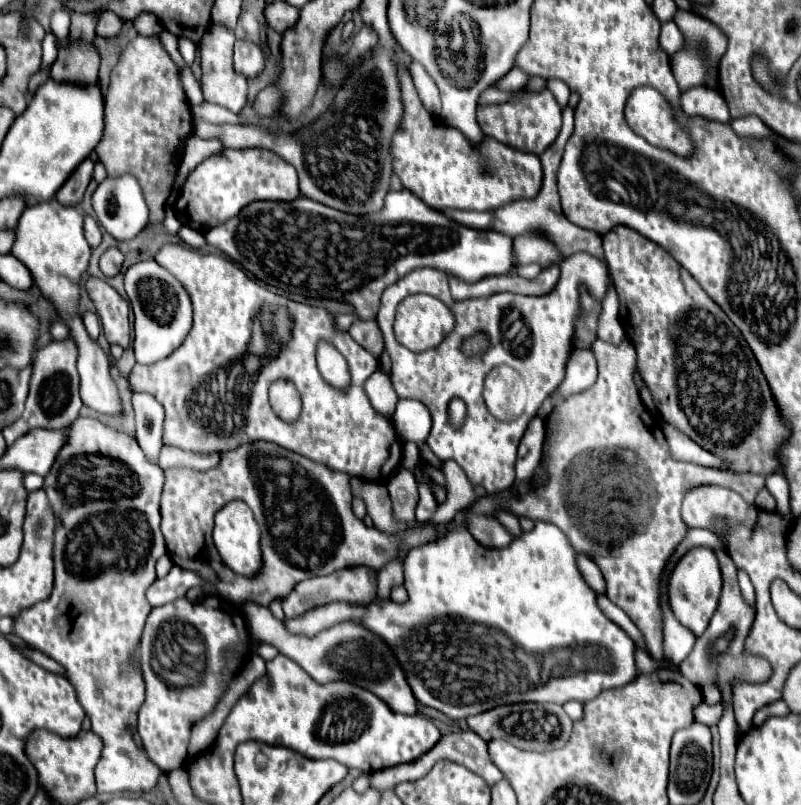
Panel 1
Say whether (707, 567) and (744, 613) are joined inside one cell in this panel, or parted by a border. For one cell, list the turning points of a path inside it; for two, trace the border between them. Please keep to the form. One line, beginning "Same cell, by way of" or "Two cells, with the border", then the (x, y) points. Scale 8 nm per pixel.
Two cells, with the border (697, 637), (702, 636), (709, 626), (718, 608), (722, 594), (722, 572), (718, 556), (714, 551)

